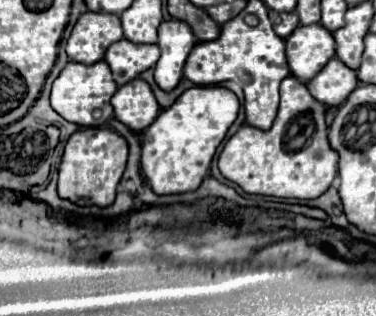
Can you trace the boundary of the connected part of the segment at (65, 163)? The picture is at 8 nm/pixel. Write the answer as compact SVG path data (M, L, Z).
M81 128L65 144L59 166L59 196L77 206L111 206L115 188L125 172L129 146L121 134L111 128Z

